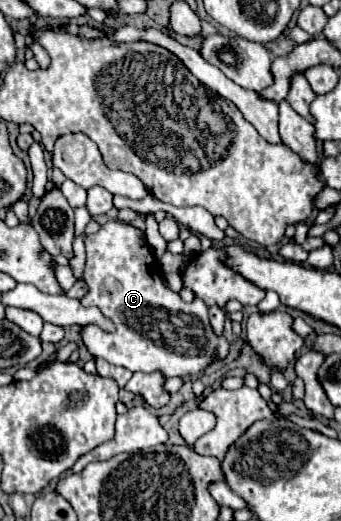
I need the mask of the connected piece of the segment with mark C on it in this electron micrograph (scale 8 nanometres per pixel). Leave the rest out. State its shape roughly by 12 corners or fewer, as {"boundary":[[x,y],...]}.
{"boundary":[[87,236],[81,328],[95,358],[165,378],[227,358],[207,304],[163,284],[145,240]]}

